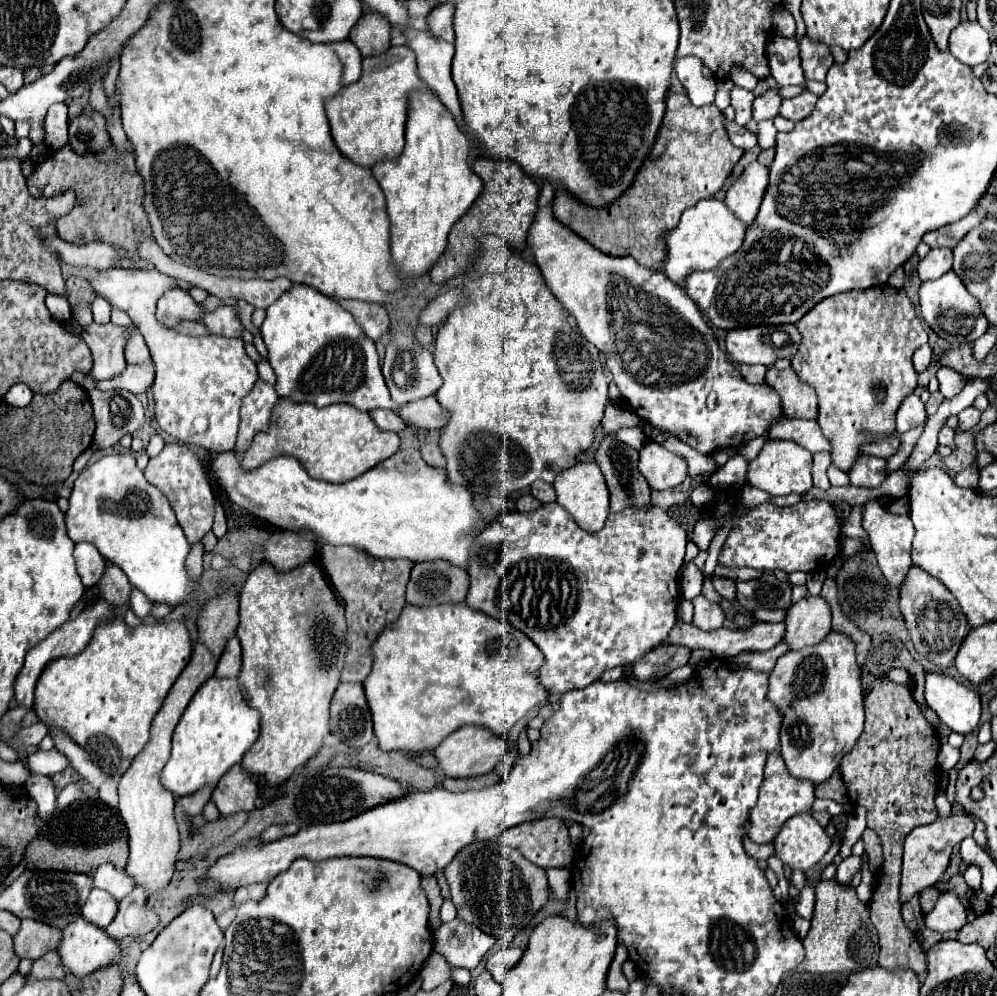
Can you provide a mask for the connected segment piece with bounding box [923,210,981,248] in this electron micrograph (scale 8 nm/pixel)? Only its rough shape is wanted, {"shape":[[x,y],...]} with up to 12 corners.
{"shape":[[977,210],[923,236],[931,248],[955,248],[979,224]]}

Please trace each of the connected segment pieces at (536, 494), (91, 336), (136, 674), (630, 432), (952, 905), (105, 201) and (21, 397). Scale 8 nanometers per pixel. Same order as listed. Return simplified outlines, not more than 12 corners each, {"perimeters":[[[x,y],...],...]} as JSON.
{"perimeters":[[[543,480],[531,484],[531,494],[543,504],[555,502],[555,488]],[[91,324],[81,336],[95,354],[89,378],[117,376],[129,328]],[[105,564],[115,620],[45,668],[41,722],[121,778],[191,660],[183,622],[129,628]],[[621,428],[619,442],[641,450],[645,434],[641,428]],[[943,892],[925,916],[933,932],[959,930],[967,914],[957,894]],[[113,146],[49,152],[29,192],[75,190],[57,220],[71,244],[107,242],[133,254],[151,236],[143,178]],[[15,384],[5,394],[11,406],[27,406],[33,392],[27,384]]]}

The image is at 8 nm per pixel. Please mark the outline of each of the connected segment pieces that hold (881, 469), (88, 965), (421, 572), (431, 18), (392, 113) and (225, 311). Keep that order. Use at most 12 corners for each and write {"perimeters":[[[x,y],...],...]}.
{"perimeters":[[[865,454],[849,470],[859,488],[879,488],[887,460]],[[77,918],[57,954],[85,976],[119,960],[105,930]],[[445,560],[419,562],[407,604],[459,604],[469,576]],[[441,4],[427,16],[429,32],[455,42],[453,4]],[[407,46],[363,60],[327,100],[337,148],[399,158],[409,94],[427,88]],[[231,306],[205,312],[197,322],[211,334],[239,338],[243,326]]]}

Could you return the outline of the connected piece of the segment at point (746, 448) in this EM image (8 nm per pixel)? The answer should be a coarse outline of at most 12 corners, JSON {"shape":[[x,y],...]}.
{"shape":[[767,432],[749,444],[743,444],[737,454],[753,460],[763,444],[767,442]]}

